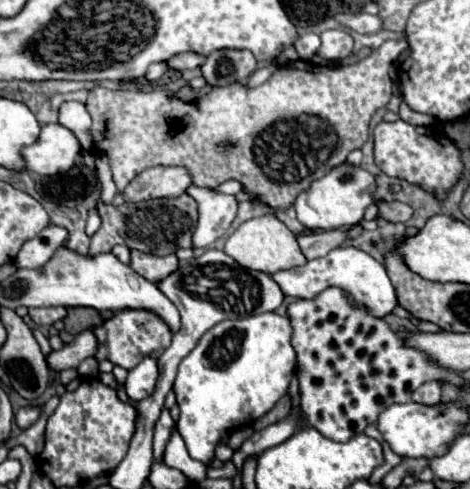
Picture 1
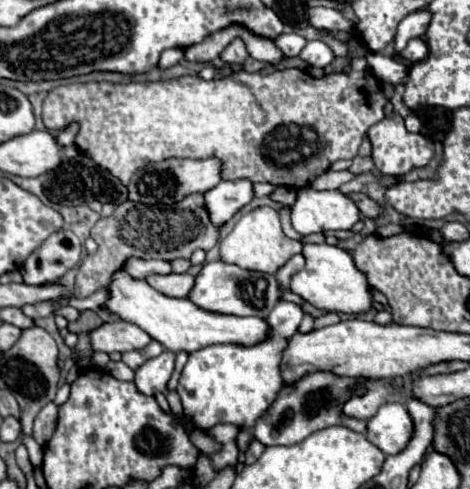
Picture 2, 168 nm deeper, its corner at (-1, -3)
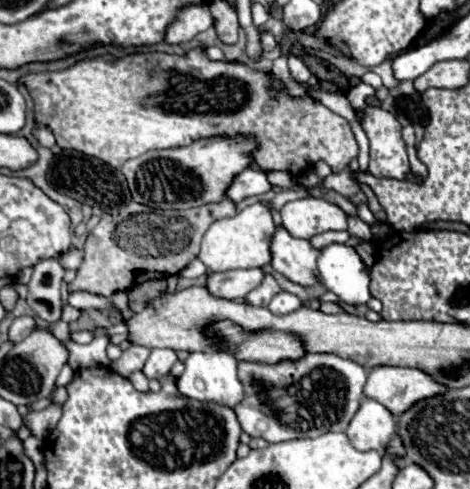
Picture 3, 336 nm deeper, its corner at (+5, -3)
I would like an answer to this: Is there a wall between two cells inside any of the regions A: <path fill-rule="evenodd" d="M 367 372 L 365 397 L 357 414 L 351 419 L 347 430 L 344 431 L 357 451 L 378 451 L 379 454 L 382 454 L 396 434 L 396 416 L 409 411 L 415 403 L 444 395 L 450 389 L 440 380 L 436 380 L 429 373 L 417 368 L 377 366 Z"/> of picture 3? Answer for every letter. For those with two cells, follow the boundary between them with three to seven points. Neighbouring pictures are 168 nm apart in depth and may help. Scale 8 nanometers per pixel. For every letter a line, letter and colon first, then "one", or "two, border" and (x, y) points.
A: two, border (365, 397), (373, 398), (380, 402), (395, 416)

